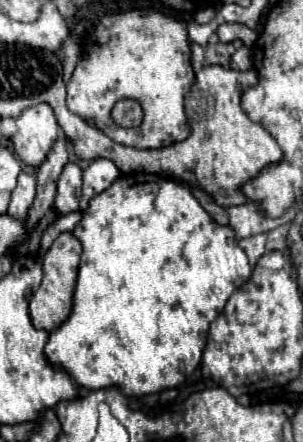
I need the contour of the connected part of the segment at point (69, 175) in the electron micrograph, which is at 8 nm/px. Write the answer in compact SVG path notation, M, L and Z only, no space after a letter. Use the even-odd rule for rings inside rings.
M65 164L61 178L57 182L57 196L53 208L59 214L69 214L79 210L79 196L81 196L81 168L77 164Z

